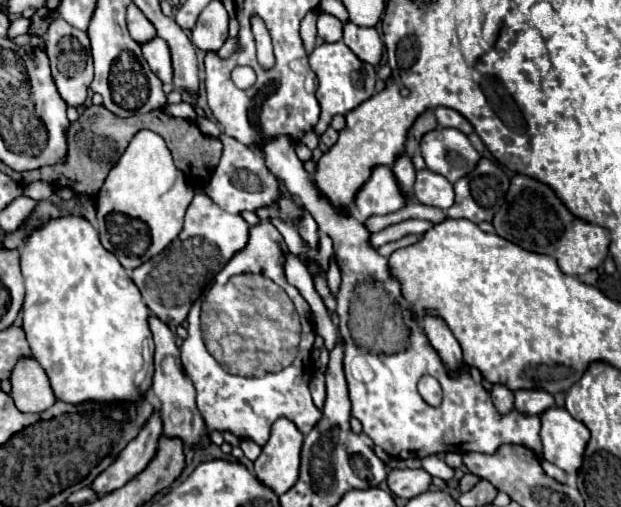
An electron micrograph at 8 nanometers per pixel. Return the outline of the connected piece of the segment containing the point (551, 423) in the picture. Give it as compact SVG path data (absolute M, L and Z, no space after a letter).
M550 407L540 415L540 439L544 459L574 475L580 469L590 431L564 407Z

